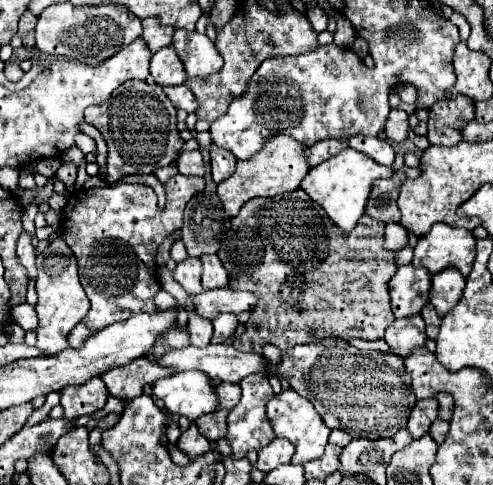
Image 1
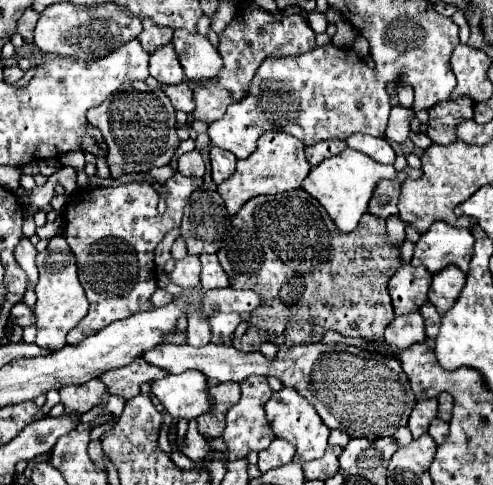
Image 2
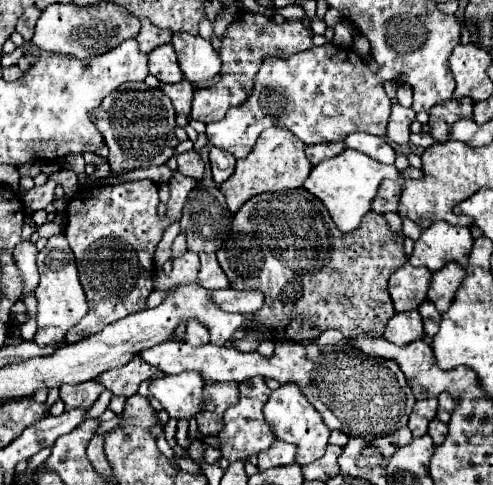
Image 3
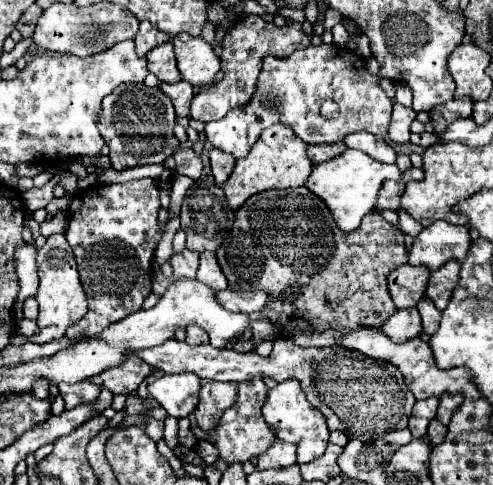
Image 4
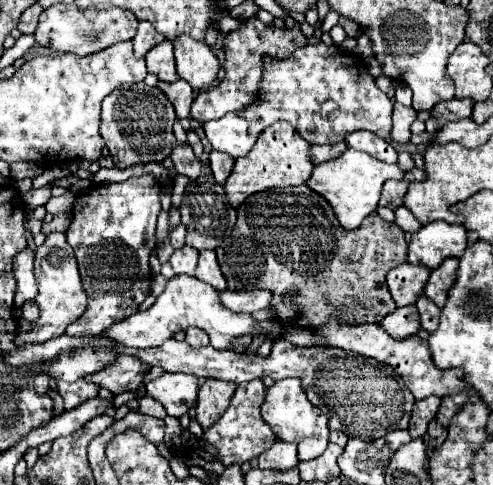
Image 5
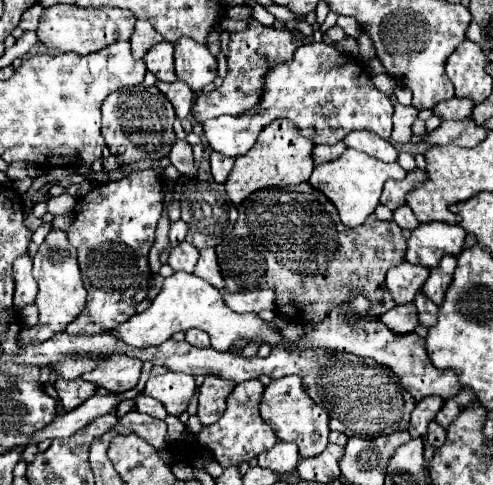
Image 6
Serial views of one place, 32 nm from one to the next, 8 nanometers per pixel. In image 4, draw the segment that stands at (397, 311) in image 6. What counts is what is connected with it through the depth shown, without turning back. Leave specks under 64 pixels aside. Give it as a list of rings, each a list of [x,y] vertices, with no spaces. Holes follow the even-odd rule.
[[[404,308],[404,310],[396,310],[384,324],[382,330],[388,338],[392,338],[394,342],[404,342],[410,340],[412,336],[418,336],[422,332],[422,324],[420,324],[420,314],[416,308]]]

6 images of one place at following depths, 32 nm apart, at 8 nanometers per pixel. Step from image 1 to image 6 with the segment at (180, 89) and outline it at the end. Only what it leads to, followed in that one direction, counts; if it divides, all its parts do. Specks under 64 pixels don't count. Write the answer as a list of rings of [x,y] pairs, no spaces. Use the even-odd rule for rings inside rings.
[[[176,80],[176,82],[156,82],[156,88],[172,102],[172,106],[174,106],[174,110],[176,110],[176,116],[180,118],[180,120],[184,120],[188,114],[190,114],[190,108],[192,108],[192,98],[194,98],[194,94],[192,94],[192,90],[184,84],[184,82],[180,82],[180,80]]]

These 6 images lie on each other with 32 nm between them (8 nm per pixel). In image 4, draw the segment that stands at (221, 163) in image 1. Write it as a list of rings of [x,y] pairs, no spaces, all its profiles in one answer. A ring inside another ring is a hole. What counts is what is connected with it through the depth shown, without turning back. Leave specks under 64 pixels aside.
[[[212,150],[210,152],[210,164],[212,164],[212,174],[216,184],[224,184],[234,168],[234,156],[232,154],[224,154],[222,150]]]

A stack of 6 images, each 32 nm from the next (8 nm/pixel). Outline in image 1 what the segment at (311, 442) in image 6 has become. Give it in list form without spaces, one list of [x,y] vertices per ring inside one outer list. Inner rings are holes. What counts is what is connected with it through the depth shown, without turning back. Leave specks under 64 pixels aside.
[[[288,388],[288,390],[282,390],[280,394],[274,394],[272,400],[268,402],[266,410],[268,410],[268,420],[274,428],[274,434],[290,440],[296,446],[296,454],[292,456],[294,464],[304,464],[304,462],[316,460],[324,454],[328,436],[330,436],[330,428],[322,422],[320,414],[314,410],[314,406],[306,398],[302,398],[296,390]]]

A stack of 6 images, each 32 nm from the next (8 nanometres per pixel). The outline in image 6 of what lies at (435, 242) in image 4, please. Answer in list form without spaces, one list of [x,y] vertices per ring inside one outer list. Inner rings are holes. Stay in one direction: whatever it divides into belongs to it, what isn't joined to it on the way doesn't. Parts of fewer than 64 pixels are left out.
[[[442,222],[420,224],[412,230],[406,242],[406,260],[410,264],[420,264],[434,268],[444,254],[458,256],[464,246],[466,232],[460,226],[450,226]]]

